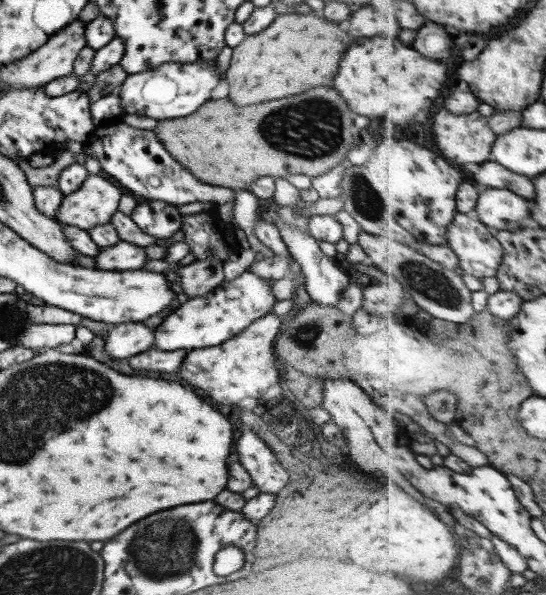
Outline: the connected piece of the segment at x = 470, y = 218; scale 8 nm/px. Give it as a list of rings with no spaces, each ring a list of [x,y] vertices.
[[[458,213],[448,227],[449,247],[460,256],[461,270],[477,279],[496,276],[504,249],[496,238],[498,228],[486,226],[473,214]]]

